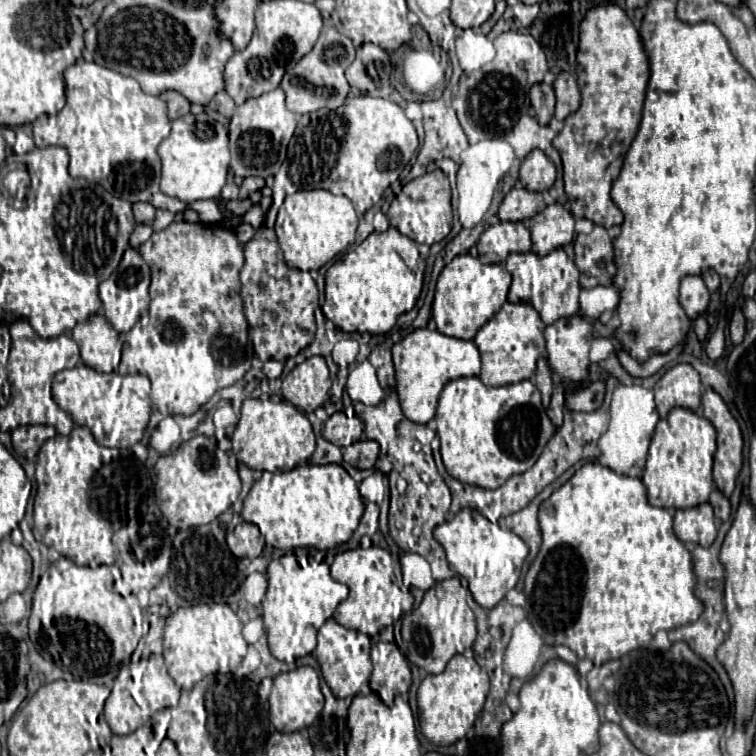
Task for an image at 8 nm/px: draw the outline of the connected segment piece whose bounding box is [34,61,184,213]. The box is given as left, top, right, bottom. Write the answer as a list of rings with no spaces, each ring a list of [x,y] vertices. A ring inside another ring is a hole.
[[[78,61],[64,71],[66,105],[54,115],[42,115],[34,123],[36,147],[60,145],[70,155],[70,175],[100,183],[108,193],[128,203],[150,201],[156,209],[178,213],[184,203],[170,199],[158,187],[160,157],[156,153],[162,139],[170,133],[166,103],[146,95],[136,79],[120,75],[96,63]]]

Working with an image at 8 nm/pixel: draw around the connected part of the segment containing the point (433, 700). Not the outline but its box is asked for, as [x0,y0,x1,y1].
[418,655,488,745]

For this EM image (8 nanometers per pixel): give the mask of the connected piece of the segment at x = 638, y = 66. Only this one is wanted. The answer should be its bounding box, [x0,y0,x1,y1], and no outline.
[554,1,650,227]

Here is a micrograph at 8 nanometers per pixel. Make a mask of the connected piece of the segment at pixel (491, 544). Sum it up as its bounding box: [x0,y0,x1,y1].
[434,511,528,609]

